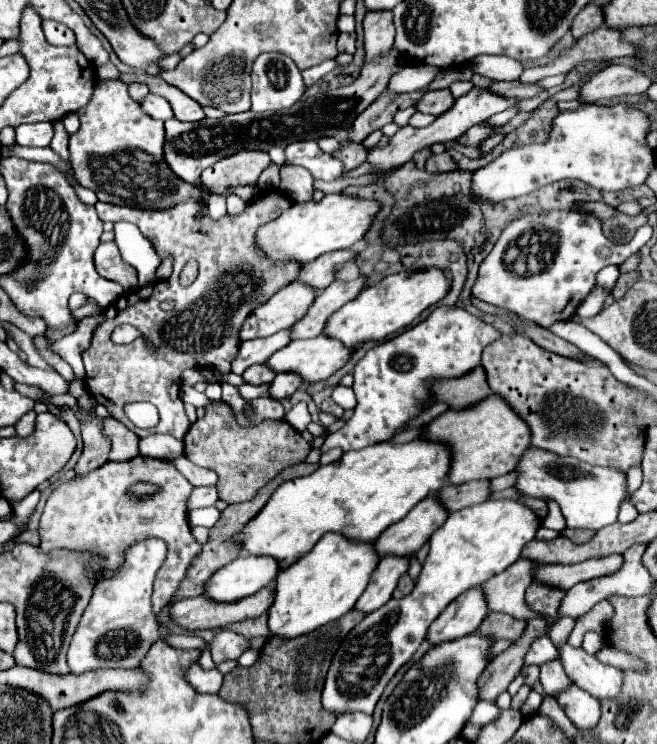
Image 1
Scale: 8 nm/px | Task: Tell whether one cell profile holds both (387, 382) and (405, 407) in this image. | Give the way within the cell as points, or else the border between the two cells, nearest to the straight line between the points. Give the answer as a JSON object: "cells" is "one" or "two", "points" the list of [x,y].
{"cells":"one","points":[[397,395]]}

